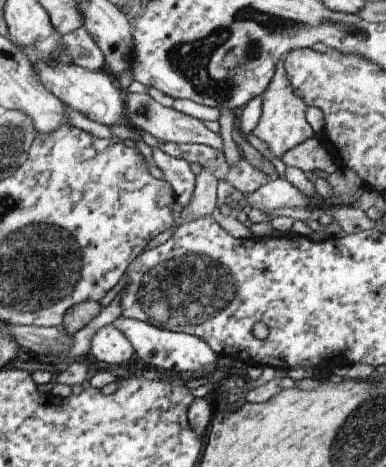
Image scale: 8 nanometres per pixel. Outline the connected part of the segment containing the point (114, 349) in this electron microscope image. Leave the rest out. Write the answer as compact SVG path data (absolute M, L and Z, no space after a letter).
M112 323L98 329L91 339L92 358L108 365L120 365L128 361L134 352L126 335L118 331Z

